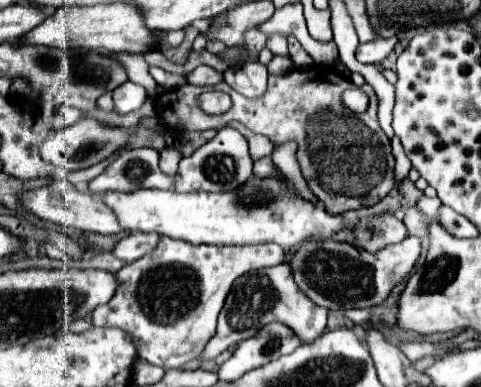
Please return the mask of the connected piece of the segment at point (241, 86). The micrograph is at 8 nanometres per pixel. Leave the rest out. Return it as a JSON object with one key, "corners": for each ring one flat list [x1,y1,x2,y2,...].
{"corners":[[260,62,232,66,224,72,224,82,246,98,260,98,266,92,268,70]]}

